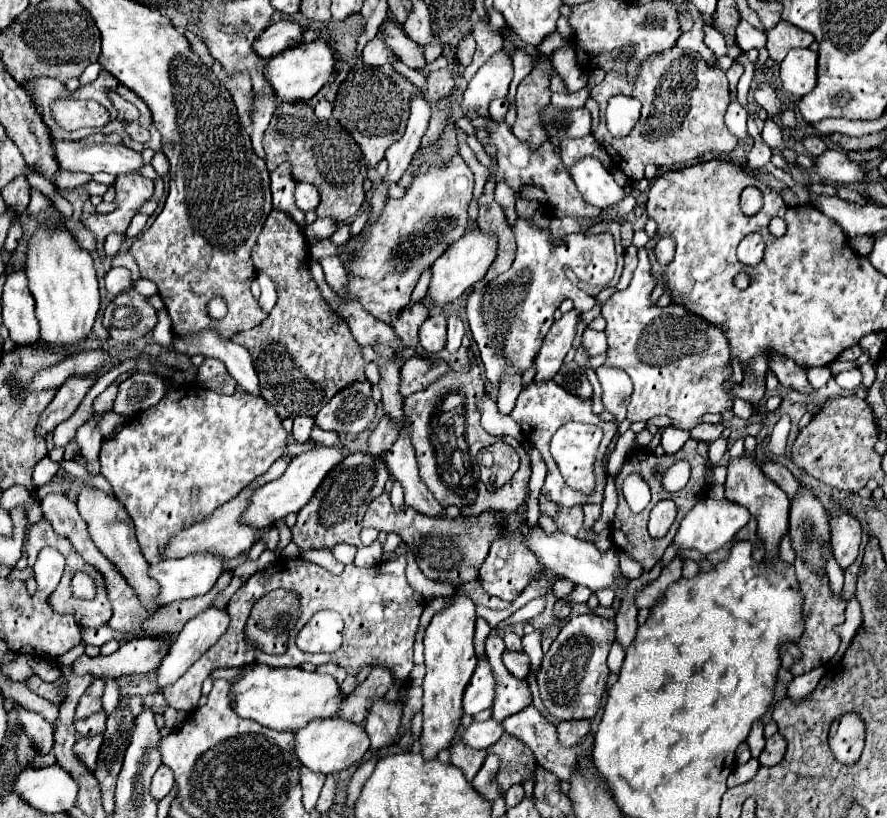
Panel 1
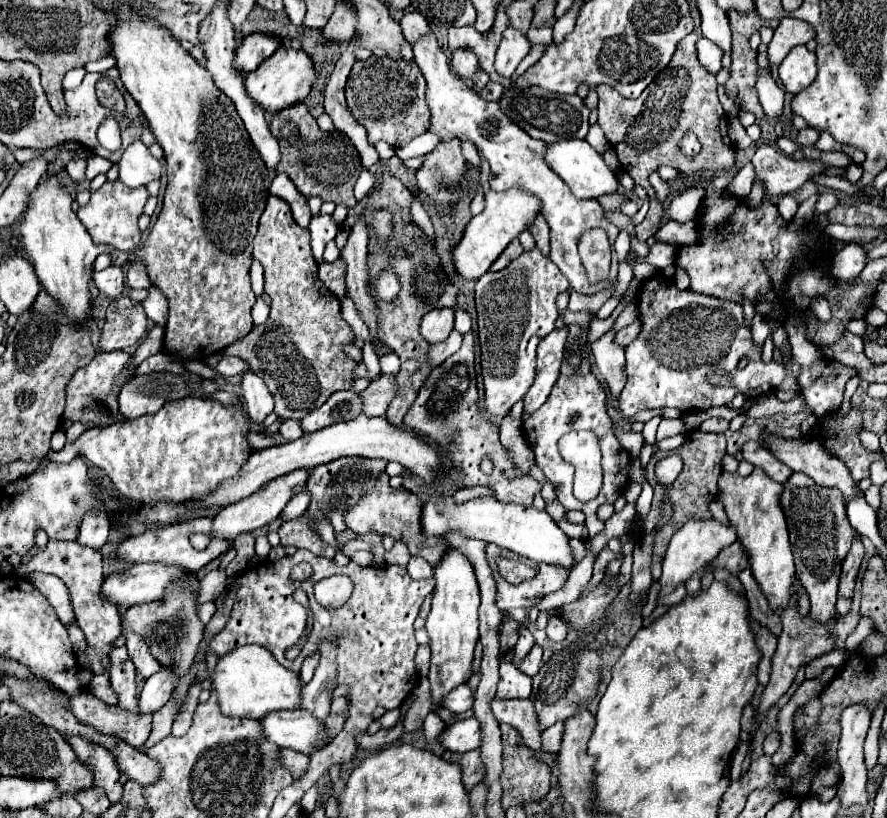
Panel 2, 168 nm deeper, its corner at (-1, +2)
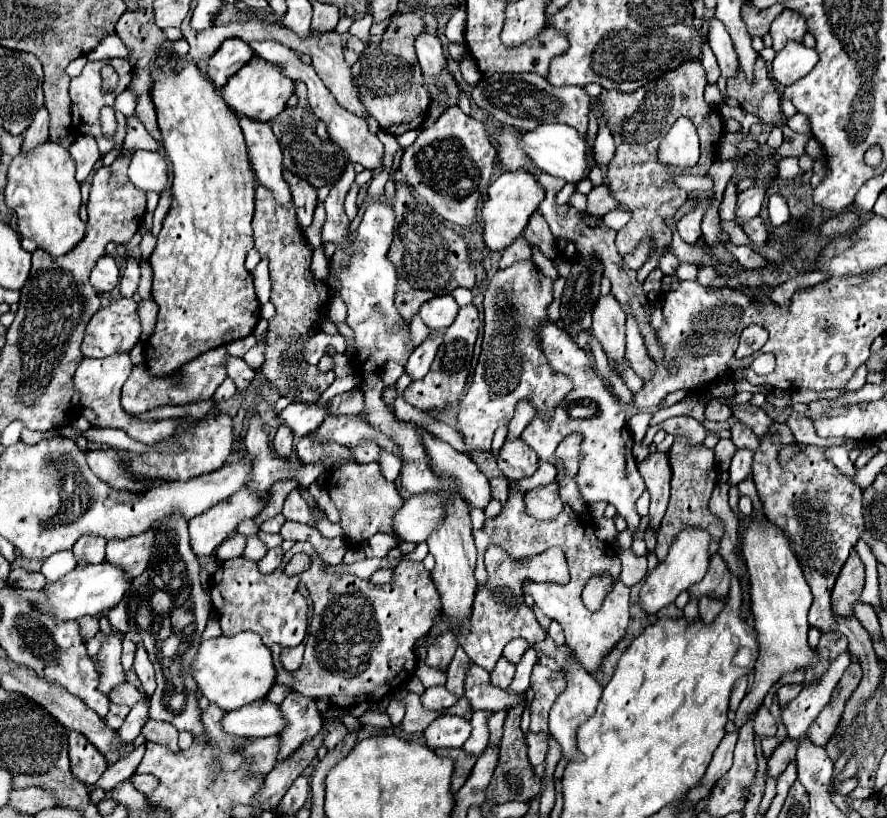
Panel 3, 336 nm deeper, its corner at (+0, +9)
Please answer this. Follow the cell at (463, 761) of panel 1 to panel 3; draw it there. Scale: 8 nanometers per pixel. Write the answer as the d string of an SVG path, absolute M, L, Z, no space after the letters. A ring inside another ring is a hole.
M461 747L459 749L437 749L435 753L441 757L455 759L455 771L453 771L453 785L451 787L453 787L453 793L459 791L463 787L465 779L471 775L471 769L473 769L473 763L477 761L477 757L465 753L465 749L461 749Z

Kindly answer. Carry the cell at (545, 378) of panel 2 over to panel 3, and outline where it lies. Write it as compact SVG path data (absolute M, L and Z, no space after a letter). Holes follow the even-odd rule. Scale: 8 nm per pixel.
M525 401L517 403L517 411L515 411L515 415L513 415L511 423L509 423L509 433L507 435L509 437L519 437L533 417L535 417L535 411L533 411L533 407L529 403L525 403Z

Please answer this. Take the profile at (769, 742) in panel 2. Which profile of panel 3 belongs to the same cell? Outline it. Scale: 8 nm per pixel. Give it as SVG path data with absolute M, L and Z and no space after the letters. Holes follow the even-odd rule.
M759 707L757 715L755 715L755 735L757 737L773 737L777 733L777 723L771 717L769 709Z

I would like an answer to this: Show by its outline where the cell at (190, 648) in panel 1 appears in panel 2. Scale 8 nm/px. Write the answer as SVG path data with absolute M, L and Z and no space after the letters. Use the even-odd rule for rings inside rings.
M160 670L158 674L150 676L140 692L140 700L138 700L138 714L144 716L144 714L154 714L158 712L168 700L170 700L170 694L172 694L172 688L174 688L174 674L172 670Z

